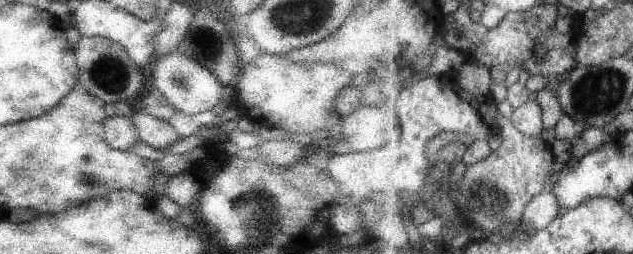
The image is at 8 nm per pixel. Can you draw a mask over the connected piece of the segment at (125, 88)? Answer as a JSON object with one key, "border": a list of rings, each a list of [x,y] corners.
{"border":[[[83,36],[73,53],[78,67],[78,81],[93,97],[111,107],[121,99],[125,101],[139,95],[143,87],[143,73],[119,43],[101,36]]]}

